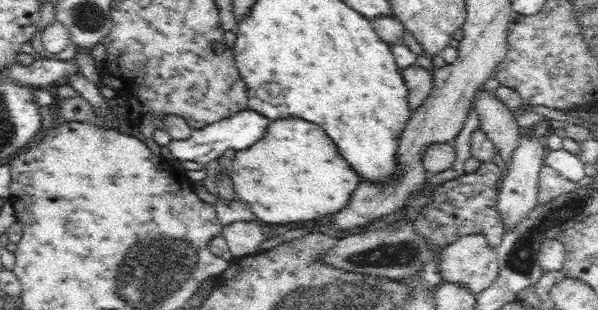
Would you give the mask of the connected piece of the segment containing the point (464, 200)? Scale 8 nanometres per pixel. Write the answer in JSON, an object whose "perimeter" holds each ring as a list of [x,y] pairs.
{"perimeter":[[[490,160],[482,162],[475,173],[466,173],[436,187],[432,201],[421,209],[419,216],[413,221],[413,230],[424,236],[427,248],[439,250],[462,235],[482,233],[488,244],[496,249],[505,234],[504,222],[500,220],[500,212],[496,208],[502,174],[502,169]]]}

